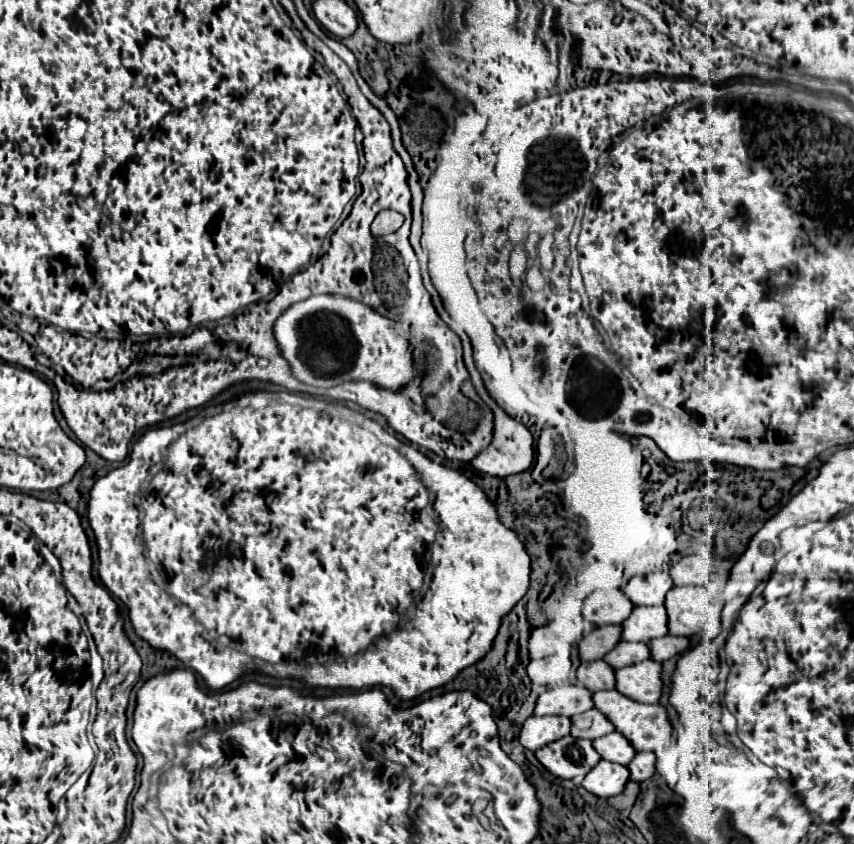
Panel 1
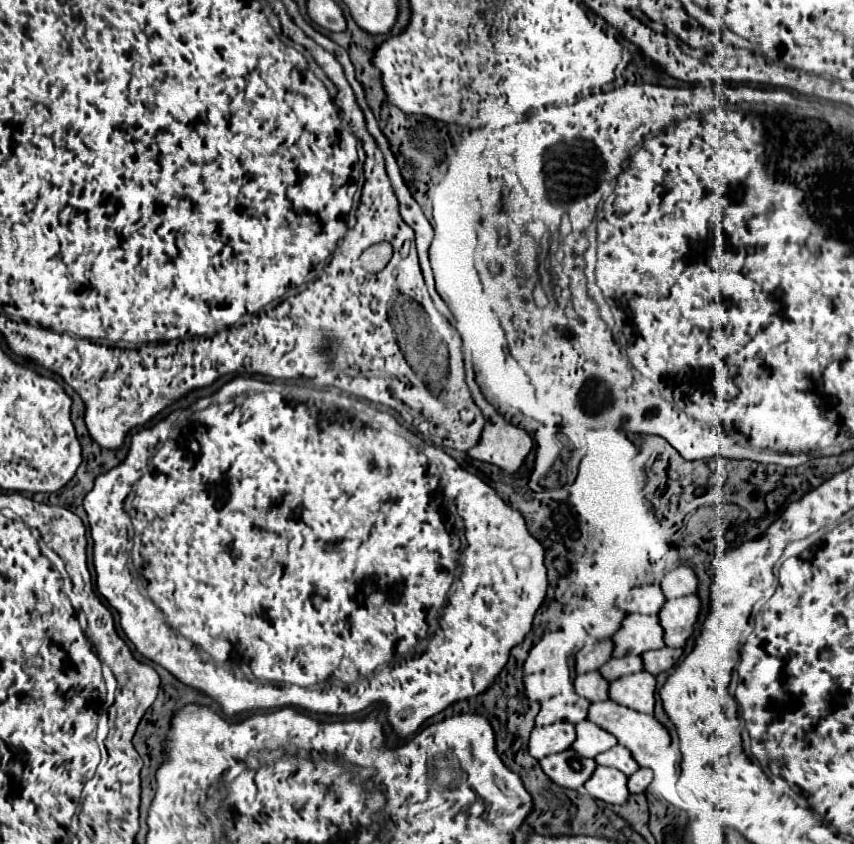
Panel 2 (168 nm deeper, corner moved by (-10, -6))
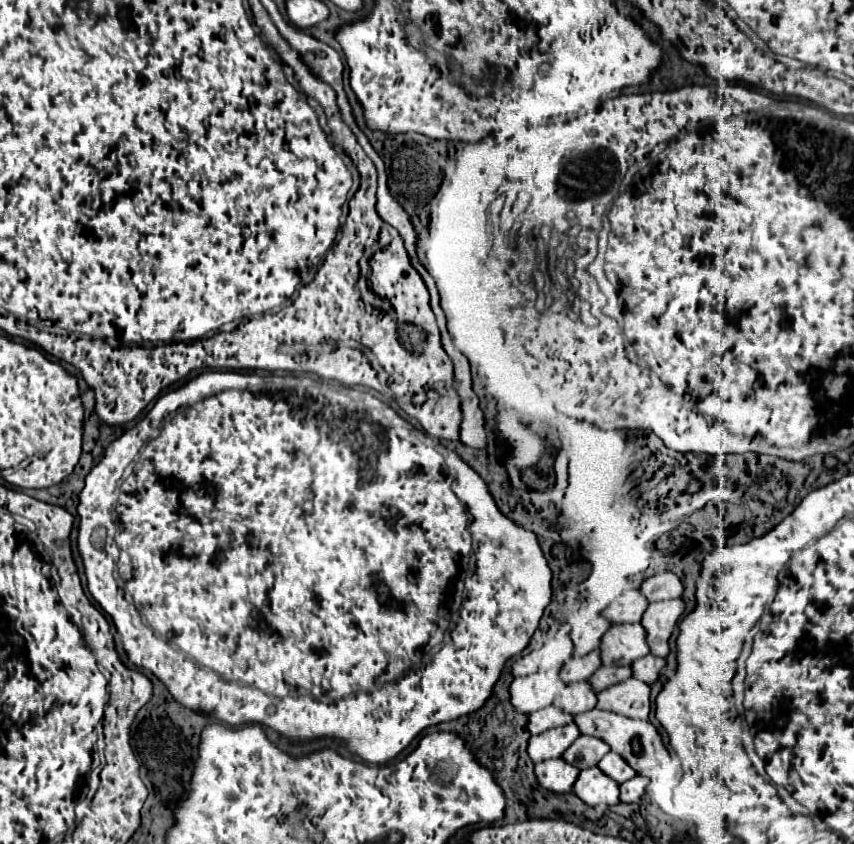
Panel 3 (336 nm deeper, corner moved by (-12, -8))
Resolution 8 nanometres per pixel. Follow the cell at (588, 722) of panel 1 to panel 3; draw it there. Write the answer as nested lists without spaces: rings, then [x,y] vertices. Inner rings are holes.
[[[579,736],[569,750],[563,752],[563,760],[577,766],[579,770],[595,766],[611,748],[595,736]]]

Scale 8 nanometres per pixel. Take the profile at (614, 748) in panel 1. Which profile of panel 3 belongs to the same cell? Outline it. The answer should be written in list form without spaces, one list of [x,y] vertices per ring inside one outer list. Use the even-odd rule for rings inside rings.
[[[609,752],[601,758],[601,762],[597,764],[607,776],[611,776],[613,780],[617,780],[619,784],[623,784],[625,780],[631,780],[637,772],[615,752]]]

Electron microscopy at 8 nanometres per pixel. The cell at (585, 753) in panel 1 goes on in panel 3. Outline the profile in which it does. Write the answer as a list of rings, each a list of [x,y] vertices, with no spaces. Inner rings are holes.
[[[553,758],[547,762],[535,764],[535,776],[543,788],[557,794],[565,794],[573,790],[573,784],[579,778],[579,768],[571,766],[563,758]]]

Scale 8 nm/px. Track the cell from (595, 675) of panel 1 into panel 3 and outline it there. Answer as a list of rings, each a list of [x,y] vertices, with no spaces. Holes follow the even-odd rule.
[[[591,682],[567,684],[557,698],[557,706],[561,706],[565,712],[577,716],[577,714],[593,710],[597,706],[597,692],[593,690]]]

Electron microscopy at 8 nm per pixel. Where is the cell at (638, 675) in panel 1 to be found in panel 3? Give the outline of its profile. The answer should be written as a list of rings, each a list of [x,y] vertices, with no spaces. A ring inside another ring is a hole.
[[[629,678],[625,682],[613,684],[607,690],[601,690],[597,708],[611,710],[621,716],[647,720],[651,702],[649,702],[649,686],[645,682],[639,682],[637,678]]]

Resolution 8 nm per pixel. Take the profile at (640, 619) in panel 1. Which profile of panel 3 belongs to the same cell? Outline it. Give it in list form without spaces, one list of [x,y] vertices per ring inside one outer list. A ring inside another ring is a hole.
[[[613,624],[601,640],[601,660],[605,666],[625,666],[647,656],[649,646],[641,624]]]

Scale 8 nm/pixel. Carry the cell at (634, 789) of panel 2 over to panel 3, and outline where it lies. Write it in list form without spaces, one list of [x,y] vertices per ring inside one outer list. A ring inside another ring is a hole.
[[[635,776],[635,778],[627,780],[627,782],[623,782],[619,786],[619,790],[621,790],[621,802],[627,802],[627,804],[639,802],[647,784],[649,784],[649,778],[643,778],[643,776]]]

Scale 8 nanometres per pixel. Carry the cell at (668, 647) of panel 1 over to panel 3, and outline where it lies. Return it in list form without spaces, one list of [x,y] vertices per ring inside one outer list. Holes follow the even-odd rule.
[[[647,654],[633,662],[633,678],[639,678],[647,684],[653,684],[659,678],[659,672],[665,668],[665,658],[655,658],[653,654]]]

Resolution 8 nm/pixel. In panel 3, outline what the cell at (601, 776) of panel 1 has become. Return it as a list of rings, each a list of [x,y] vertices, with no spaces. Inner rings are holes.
[[[597,766],[581,770],[573,792],[589,806],[619,804],[619,784],[607,774],[603,774]]]

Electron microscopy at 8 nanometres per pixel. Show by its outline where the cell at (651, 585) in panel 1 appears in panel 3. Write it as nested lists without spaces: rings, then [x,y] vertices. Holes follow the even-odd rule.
[[[625,592],[619,600],[615,600],[613,604],[609,604],[603,610],[603,616],[611,622],[611,624],[623,624],[623,622],[641,622],[643,618],[643,610],[647,610],[649,602],[647,598],[643,598],[643,594],[637,592]]]

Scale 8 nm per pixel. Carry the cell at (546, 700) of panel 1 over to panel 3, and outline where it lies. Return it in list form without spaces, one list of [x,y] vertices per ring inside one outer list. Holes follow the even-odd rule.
[[[547,706],[543,710],[537,710],[529,716],[529,732],[531,734],[541,734],[545,730],[557,728],[557,726],[565,726],[567,722],[573,722],[573,716],[559,710],[559,706]]]

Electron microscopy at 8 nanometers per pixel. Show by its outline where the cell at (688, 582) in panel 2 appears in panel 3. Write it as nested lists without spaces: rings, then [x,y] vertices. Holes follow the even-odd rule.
[[[665,572],[665,574],[657,574],[647,578],[641,584],[641,592],[647,596],[649,602],[657,602],[657,600],[671,600],[671,598],[681,598],[683,596],[683,582],[673,574],[673,572]]]

